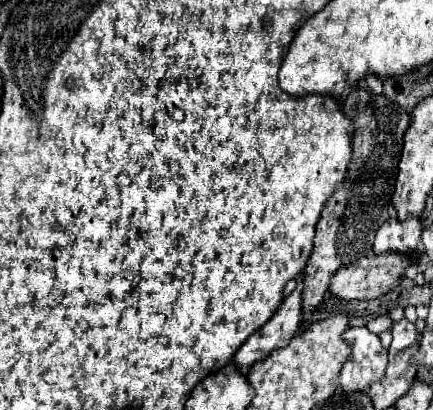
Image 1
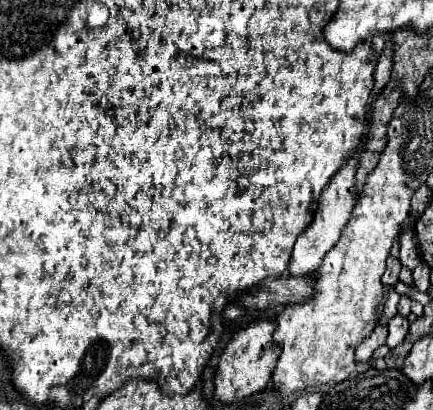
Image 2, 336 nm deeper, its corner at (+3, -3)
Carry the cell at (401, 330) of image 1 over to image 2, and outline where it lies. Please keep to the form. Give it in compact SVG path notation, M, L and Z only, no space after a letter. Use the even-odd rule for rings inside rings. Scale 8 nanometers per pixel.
M394 315L394 317L388 321L388 331L390 331L390 335L388 335L386 345L388 345L390 349L398 347L398 345L404 341L404 337L406 337L406 333L408 333L408 325L410 325L408 319L402 317L402 315Z

